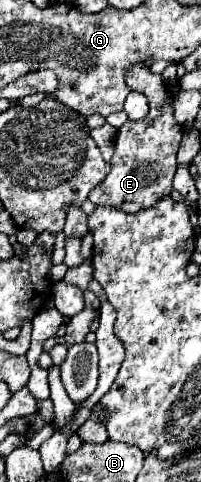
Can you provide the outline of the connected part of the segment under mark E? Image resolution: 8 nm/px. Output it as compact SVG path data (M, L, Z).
M133 64L129 68L125 82L131 90L141 92L149 100L149 114L137 122L125 122L117 130L115 140L115 154L109 160L111 172L105 176L105 180L89 192L89 200L103 206L111 204L125 212L139 212L149 206L155 206L161 198L169 196L173 190L173 176L177 170L177 150L181 144L181 138L185 134L185 128L175 120L171 106L173 96L167 90L165 80L161 74L151 72L151 66L147 64Z

